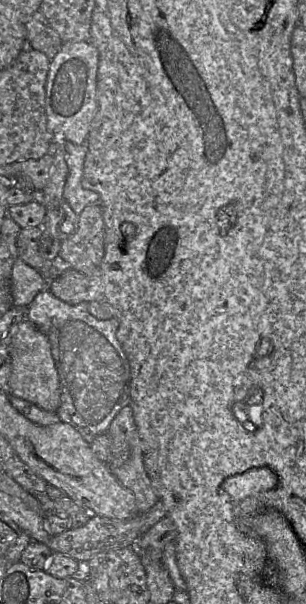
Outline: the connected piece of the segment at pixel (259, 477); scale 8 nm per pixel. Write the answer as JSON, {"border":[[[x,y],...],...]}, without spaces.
{"border":[[[257,467],[227,478],[223,482],[222,488],[233,502],[239,506],[242,501],[259,492],[273,489],[278,483],[278,476],[272,469]]]}

